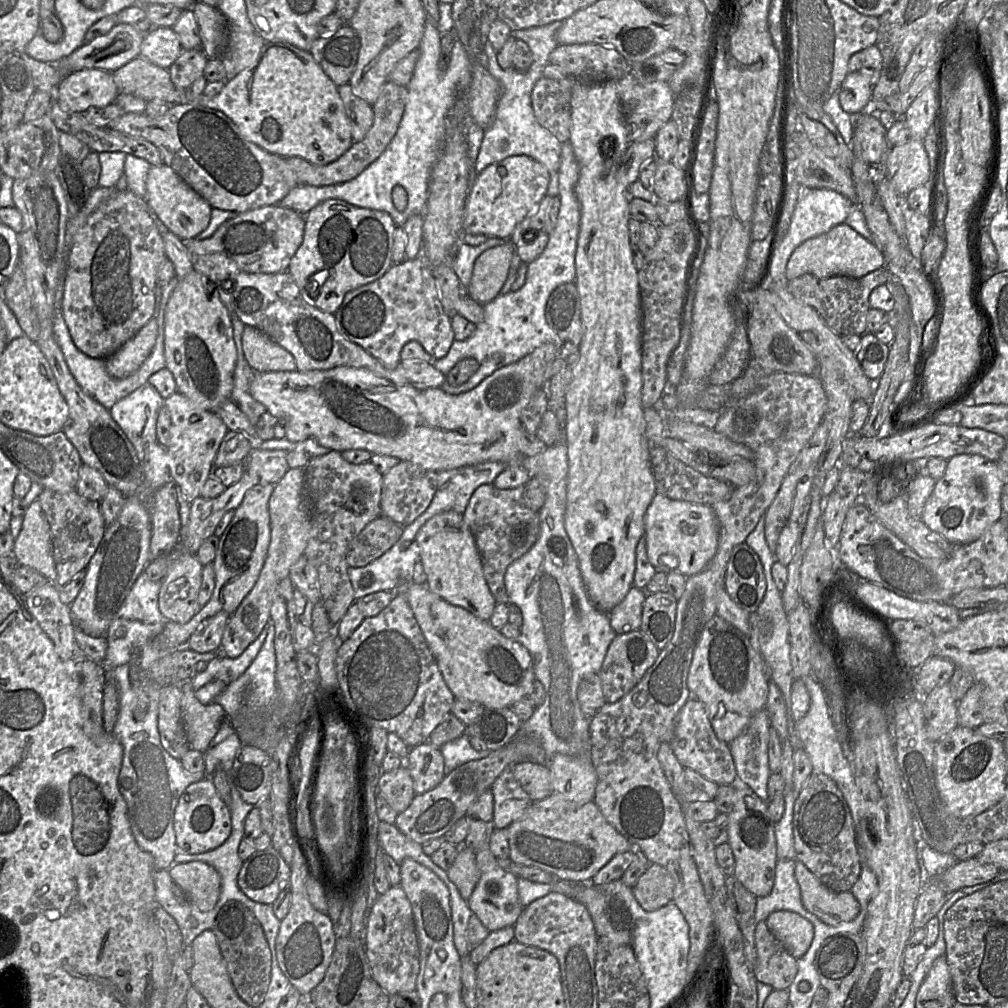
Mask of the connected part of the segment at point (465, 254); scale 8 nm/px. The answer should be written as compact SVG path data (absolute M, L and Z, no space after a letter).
M488 237L478 246L471 246L463 240L458 244L457 253L453 255L449 262L459 278L462 287L465 289L471 280L473 267L478 256L485 250L503 243L510 242L510 239Z

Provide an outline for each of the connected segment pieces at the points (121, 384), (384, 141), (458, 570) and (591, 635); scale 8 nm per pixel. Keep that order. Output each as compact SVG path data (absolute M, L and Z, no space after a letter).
M63 275L59 278L59 282L55 292L55 316L54 316L54 325L53 325L53 333L56 342L60 346L65 361L69 367L70 372L73 377L82 388L82 390L98 401L101 405L103 405L106 409L110 410L118 401L128 396L139 387L148 382L148 379L151 375L158 372L159 370L166 367L166 360L164 354L164 325L163 325L163 314L165 310L160 310L159 315L157 317L157 325L158 325L158 335L156 339L156 343L148 356L148 358L143 362L140 368L135 371L130 376L123 379L116 379L110 376L105 367L105 359L94 359L83 352L81 352L76 345L74 344L69 329L65 323L63 314L62 314L62 298L64 291L64 280Z
M387 81L381 88L380 94L372 106L374 112L373 125L362 141L354 142L352 146L336 161L324 166L309 163L300 157L285 157L295 172L299 185L327 186L350 181L361 174L386 149L394 138L402 120L408 90L391 81Z
M449 510L433 516L419 529L416 541L420 548L420 562L427 577L427 588L449 604L489 621L497 602L488 587L475 538L463 514Z
M566 409L552 411L563 429L563 440L548 446L538 455L521 460L530 478L544 475L548 480L546 500L539 511L540 534L530 550L510 564L504 575L510 603L517 605L523 616L519 641L529 651L535 678L545 690L543 704L523 722L517 736L536 739L548 759L555 754L579 755L590 750L590 718L580 708L577 689L587 675L599 673L608 648L617 636L610 625L609 613L599 610L587 594L576 551L565 529L568 481Z

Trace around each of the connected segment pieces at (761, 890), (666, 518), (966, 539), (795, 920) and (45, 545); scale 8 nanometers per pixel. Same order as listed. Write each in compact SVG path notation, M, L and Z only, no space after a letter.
M749 787L741 790L736 789L735 802L728 815L728 843L731 846L734 859L735 870L733 876L757 898L768 895L774 885L777 858L777 847L775 839L775 822L772 820L768 804L761 800L759 796Z
M655 493L644 515L647 557L657 571L665 574L676 571L685 577L701 572L716 553L719 524L711 506L682 500L673 500Z
M978 454L955 455L947 460L944 475L936 480L925 504L922 521L951 544L971 543L1001 518L1003 485L996 462Z
M778 910L765 920L768 929L794 958L802 957L814 935L812 923L796 912Z
M37 499L24 514L22 529L14 541L13 553L22 565L36 570L49 582L55 583L57 580L50 525Z

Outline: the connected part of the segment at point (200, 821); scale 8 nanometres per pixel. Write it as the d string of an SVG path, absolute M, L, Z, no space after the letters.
M211 777L190 784L181 794L174 811L174 831L178 852L188 854L213 850L229 837L230 809L219 797Z

